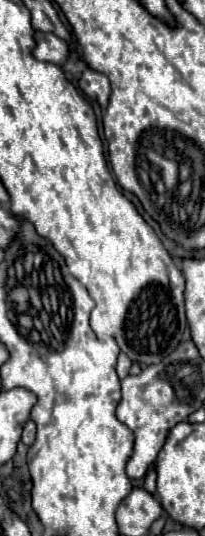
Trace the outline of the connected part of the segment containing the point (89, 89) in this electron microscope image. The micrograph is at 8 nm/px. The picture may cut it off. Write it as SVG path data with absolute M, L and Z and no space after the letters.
M85 69L81 79L79 79L79 87L89 99L97 101L101 109L107 107L107 101L109 101L109 95L111 95L111 85L109 85L109 79L103 73L99 73L95 69Z

